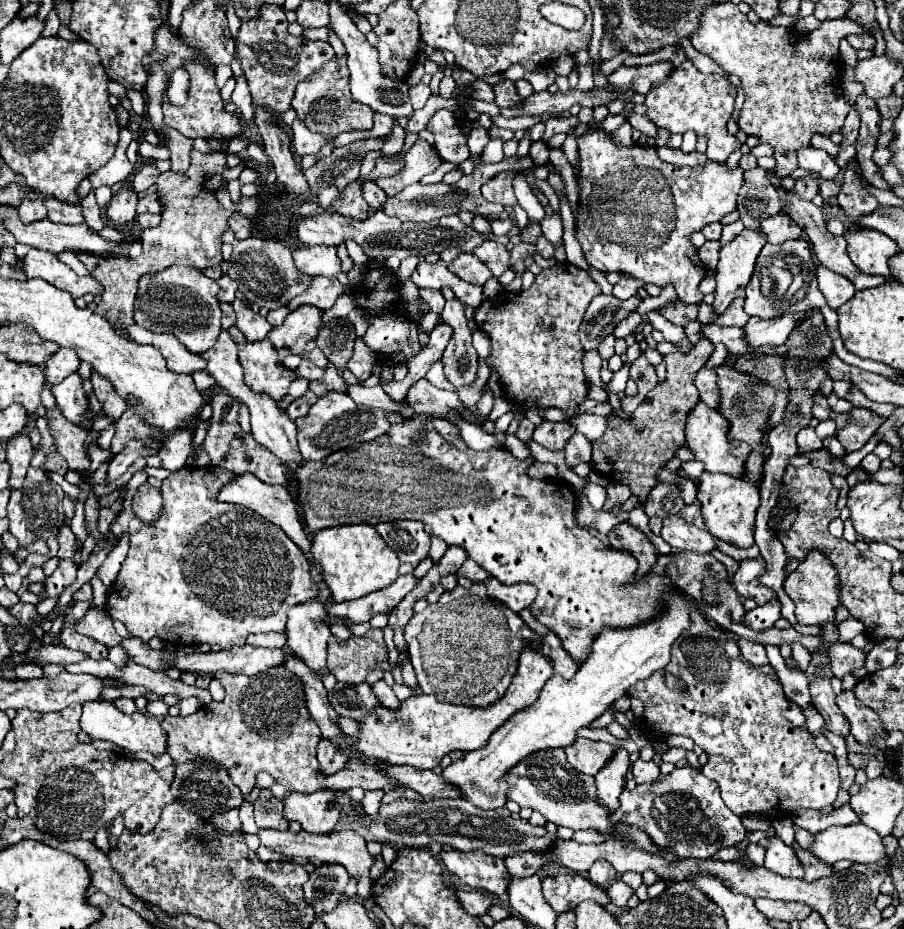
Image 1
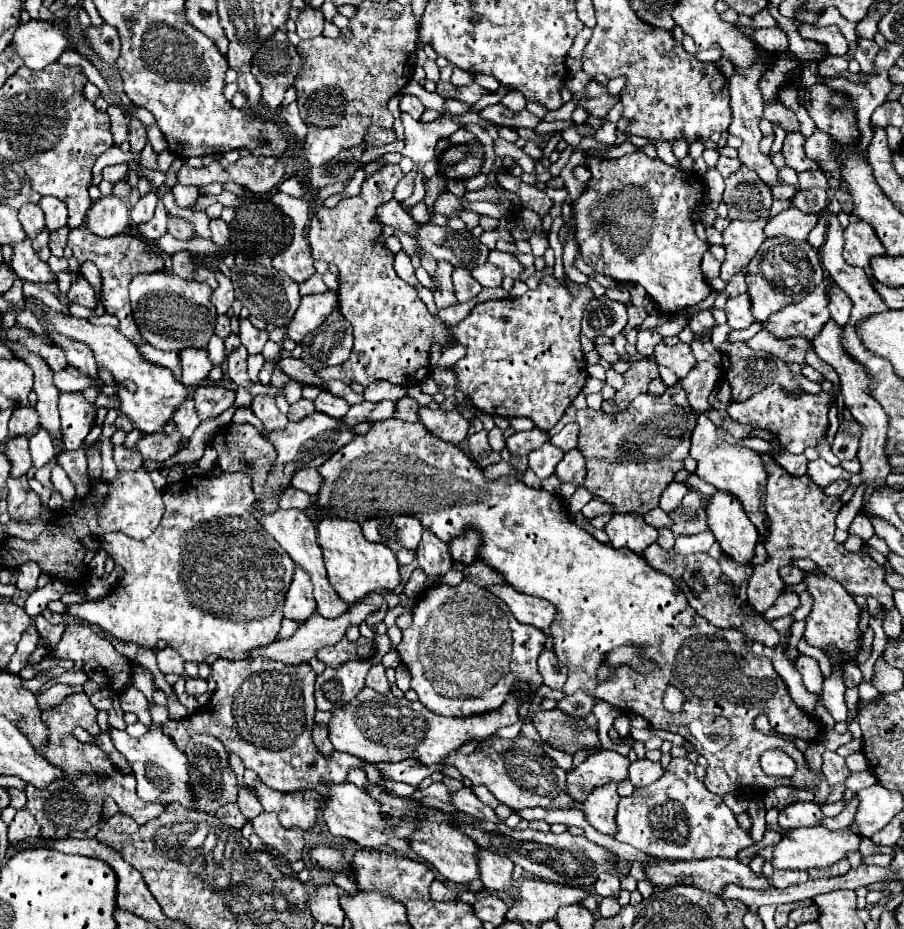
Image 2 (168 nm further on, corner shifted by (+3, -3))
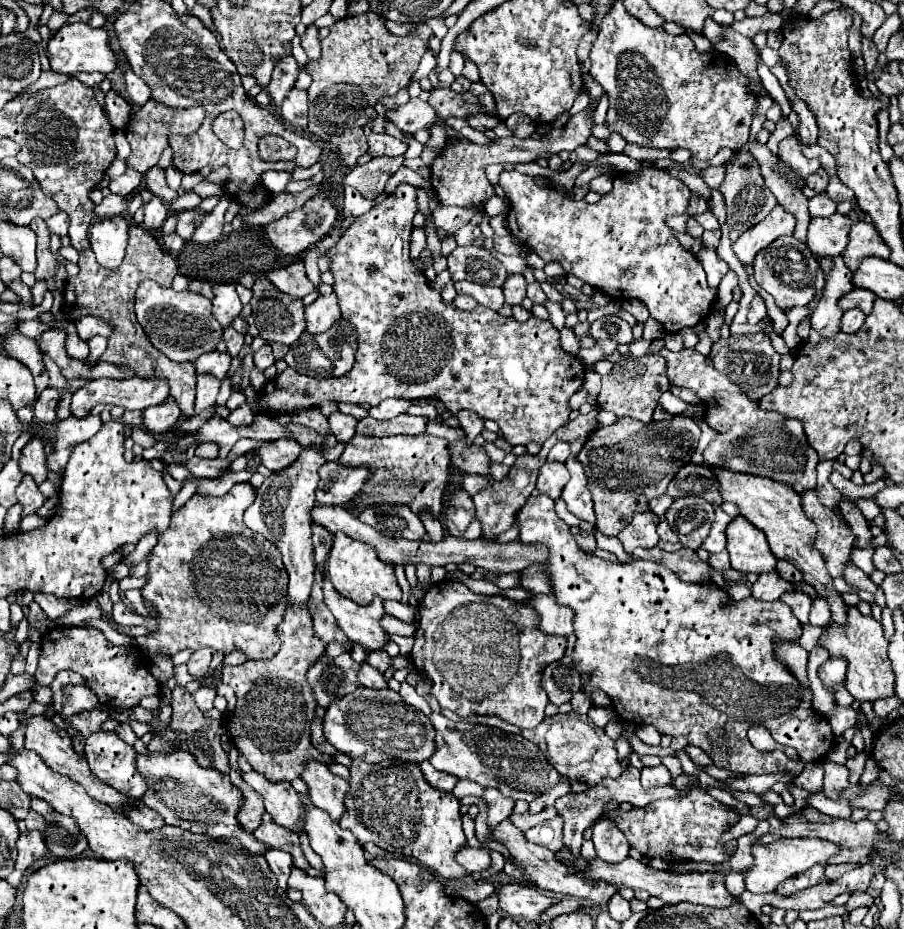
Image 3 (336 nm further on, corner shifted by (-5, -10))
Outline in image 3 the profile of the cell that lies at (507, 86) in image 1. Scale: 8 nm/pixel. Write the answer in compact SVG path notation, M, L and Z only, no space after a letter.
M436 87L430 93L430 103L436 109L436 115L440 119L448 119L448 117L460 117L466 119L472 113L480 111L480 101L476 95L472 95L470 91L466 93L456 93L452 89L444 89L444 87Z

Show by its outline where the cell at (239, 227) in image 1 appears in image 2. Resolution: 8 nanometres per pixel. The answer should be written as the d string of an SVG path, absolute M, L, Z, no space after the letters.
M210 220L210 230L212 230L212 242L216 242L220 248L226 248L228 240L230 240L230 226L222 220Z

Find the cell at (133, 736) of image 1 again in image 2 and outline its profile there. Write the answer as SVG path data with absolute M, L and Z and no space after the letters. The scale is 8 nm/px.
M158 726L148 728L148 732L142 738L132 738L128 732L122 732L116 728L108 728L108 732L110 732L110 738L112 738L116 750L122 752L124 758L128 760L128 764L132 766L136 782L138 782L138 796L142 796L142 800L146 800L146 802L158 800L162 804L180 802L180 804L186 804L188 808L194 806L192 798L190 798L190 788L188 788L186 756L162 732L162 728L158 728Z

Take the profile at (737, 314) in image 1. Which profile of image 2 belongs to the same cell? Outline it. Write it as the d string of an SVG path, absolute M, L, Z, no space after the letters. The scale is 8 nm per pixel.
M740 294L736 298L728 298L724 312L728 316L728 326L730 328L748 328L752 326L756 320L750 312L750 300L748 294Z

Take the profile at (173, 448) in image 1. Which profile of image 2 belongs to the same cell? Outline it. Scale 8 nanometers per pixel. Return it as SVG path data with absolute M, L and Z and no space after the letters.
M188 398L188 404L182 404L182 406L178 408L178 412L176 412L176 416L172 418L172 422L174 422L174 426L176 426L176 432L182 434L182 440L184 440L184 444L186 444L186 442L192 438L194 430L198 428L198 424L200 424L200 418L198 418L198 414L196 414L194 400L192 400L192 398Z

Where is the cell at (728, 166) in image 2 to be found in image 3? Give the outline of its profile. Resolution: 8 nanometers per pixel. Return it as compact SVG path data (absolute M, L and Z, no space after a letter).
M724 165L722 167L708 167L708 169L704 169L700 173L700 177L706 181L706 185L710 189L718 189L720 183L722 183L722 179L724 179Z

